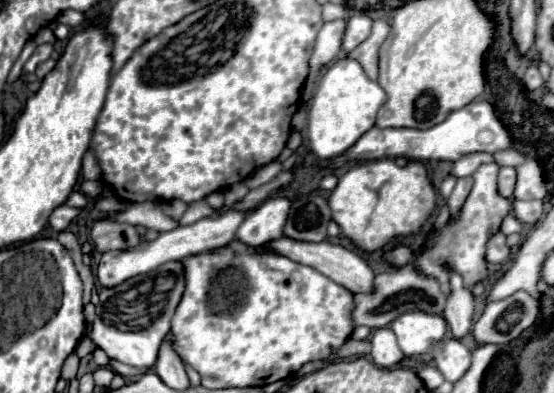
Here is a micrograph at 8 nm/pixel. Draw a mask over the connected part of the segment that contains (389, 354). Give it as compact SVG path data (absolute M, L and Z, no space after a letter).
M390 328L374 330L370 342L372 342L370 356L378 368L392 368L396 362L400 362L404 358L404 354L400 352L400 348L396 344L394 332Z

